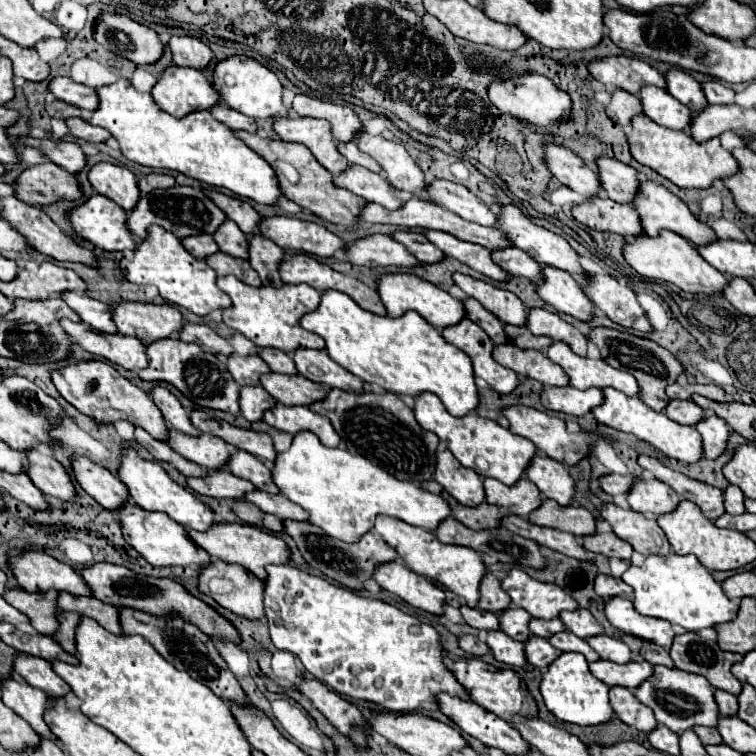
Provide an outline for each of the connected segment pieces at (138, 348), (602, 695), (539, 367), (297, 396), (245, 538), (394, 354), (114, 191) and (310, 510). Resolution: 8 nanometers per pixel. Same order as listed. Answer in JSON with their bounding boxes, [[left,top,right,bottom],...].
[[60,319,148,369],[540,653,614,725],[492,343,568,387],[260,373,326,405],[188,523,290,579],[300,289,478,417],[88,161,140,211],[272,431,450,541]]

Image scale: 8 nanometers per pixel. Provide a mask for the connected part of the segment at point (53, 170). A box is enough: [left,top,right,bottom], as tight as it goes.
[14,163,82,205]

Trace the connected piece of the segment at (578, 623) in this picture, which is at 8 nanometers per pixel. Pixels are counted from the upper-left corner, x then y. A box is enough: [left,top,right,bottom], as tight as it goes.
[560,607,604,639]

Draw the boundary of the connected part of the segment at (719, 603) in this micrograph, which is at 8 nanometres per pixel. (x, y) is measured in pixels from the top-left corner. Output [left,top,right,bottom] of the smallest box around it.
[622,555,738,631]

